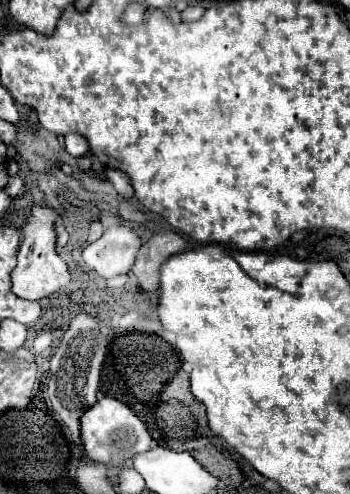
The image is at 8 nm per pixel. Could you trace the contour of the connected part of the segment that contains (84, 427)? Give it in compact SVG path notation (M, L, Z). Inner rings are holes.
M101 397L83 417L81 417L81 437L85 445L85 455L93 461L101 461L107 465L121 467L135 453L143 453L151 449L154 443L147 425L121 401L113 397Z

